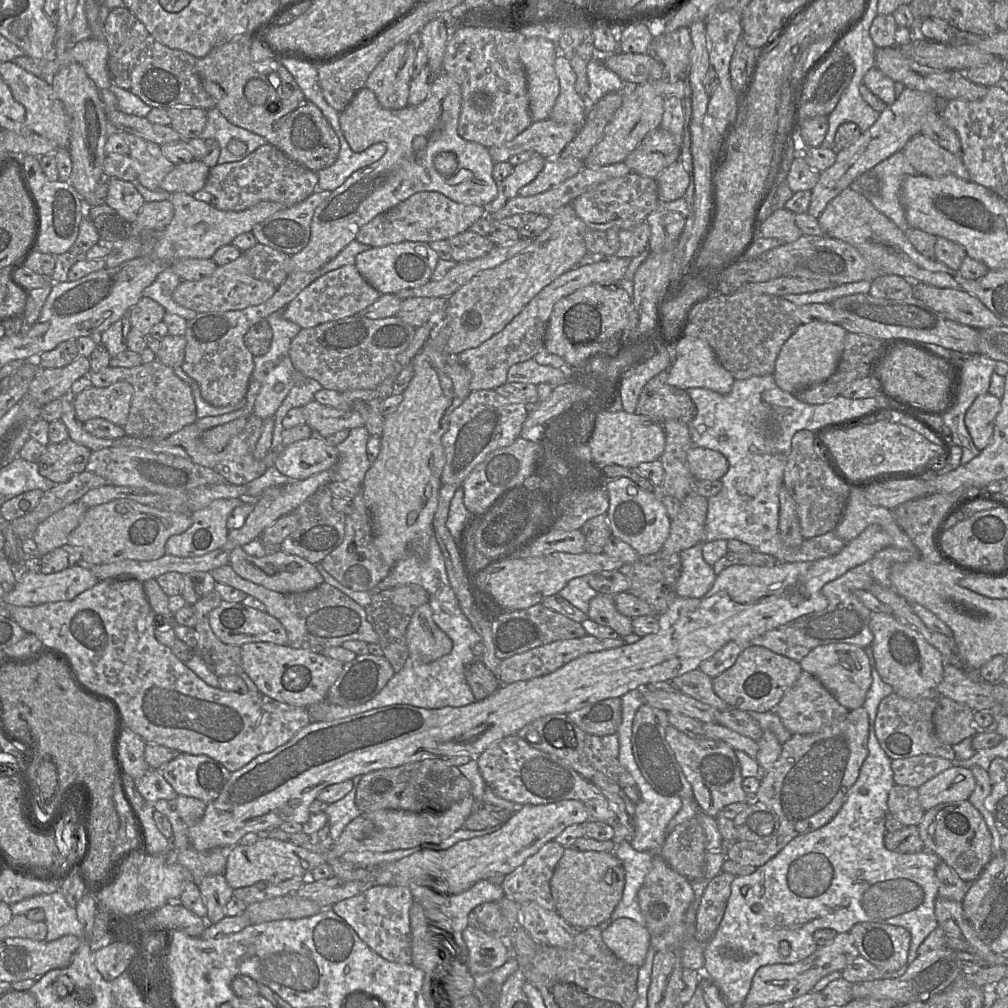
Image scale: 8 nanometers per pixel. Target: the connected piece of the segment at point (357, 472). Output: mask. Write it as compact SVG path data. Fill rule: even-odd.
M365 426L349 430L348 437L336 447L338 462L331 470L331 482L346 481L362 485L366 472L371 466L367 457L367 442L370 433Z

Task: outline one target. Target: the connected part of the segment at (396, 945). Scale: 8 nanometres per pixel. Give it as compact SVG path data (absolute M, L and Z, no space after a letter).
M374 886L357 896L335 903L332 910L345 920L359 938L376 954L396 964L412 964L413 899L411 889Z

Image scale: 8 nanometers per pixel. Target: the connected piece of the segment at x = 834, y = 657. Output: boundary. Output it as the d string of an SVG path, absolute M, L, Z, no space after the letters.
M848 643L820 645L813 648L799 664L803 671L819 679L840 705L848 710L863 706L872 683L869 659L863 648Z

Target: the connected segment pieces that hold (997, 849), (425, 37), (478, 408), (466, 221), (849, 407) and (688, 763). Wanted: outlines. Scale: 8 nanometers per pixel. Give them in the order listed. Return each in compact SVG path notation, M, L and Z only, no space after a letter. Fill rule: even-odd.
M974 766L971 768L975 779L975 789L967 799L982 815L991 835L993 856L1003 852L1001 850L1000 834L994 824L991 813L986 809L984 802L991 793L991 781L986 770Z
M443 18L428 22L419 33L420 45L426 50L428 66L437 73L443 73L442 64L451 29Z
M496 389L472 391L449 417L449 428L442 436L445 465L441 474L442 484L460 487L471 471L486 456L502 447L511 445L524 431L524 423L531 406L513 402Z
M435 191L417 192L393 208L377 215L363 225L356 240L370 247L381 247L406 241L434 242L449 240L470 227L486 215L485 207L457 203Z
M773 374L764 375L764 376L753 376L747 379L742 379L742 380L735 379L731 391L725 395L719 394L707 388L690 388L686 391L696 406L696 415L688 424L694 446L699 446L699 447L718 451L727 458L728 463L729 463L729 469L727 473L721 478L721 482L722 482L721 491L717 495L708 498L708 509L707 509L707 517L706 517L706 527L705 527L705 532L704 532L704 542L720 540L720 539L725 539L725 540L736 539L746 544L749 544L754 549L754 551L772 555L773 557L776 558L778 563L779 562L813 561L813 560L830 557L837 554L843 548L843 546L845 545L845 542L836 535L834 530L829 531L820 536L804 539L801 546L798 549L787 547L784 544L779 534L780 501L779 501L778 493L779 493L780 488L783 486L784 469L786 467L786 464L791 452L792 438L794 434L800 430L809 430L813 432L813 435L816 435L829 426L841 425L851 420L858 419L863 416L874 413L879 409L887 408L889 407L889 405L887 404L885 406L878 406L878 402L875 397L864 398L864 399L849 399L842 395L839 395L824 404L817 404L817 405L808 404L799 400L795 396L795 394L791 394L789 392L782 390L777 385Z
M671 724L666 728L665 737L692 786L693 797L702 812L716 817L729 804L753 799L742 788L740 764L731 746L720 741L690 738Z

